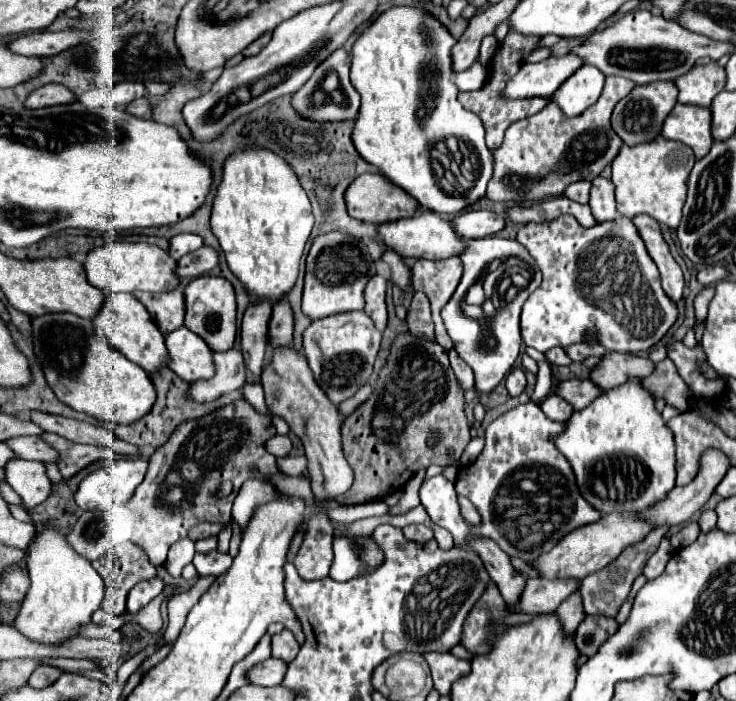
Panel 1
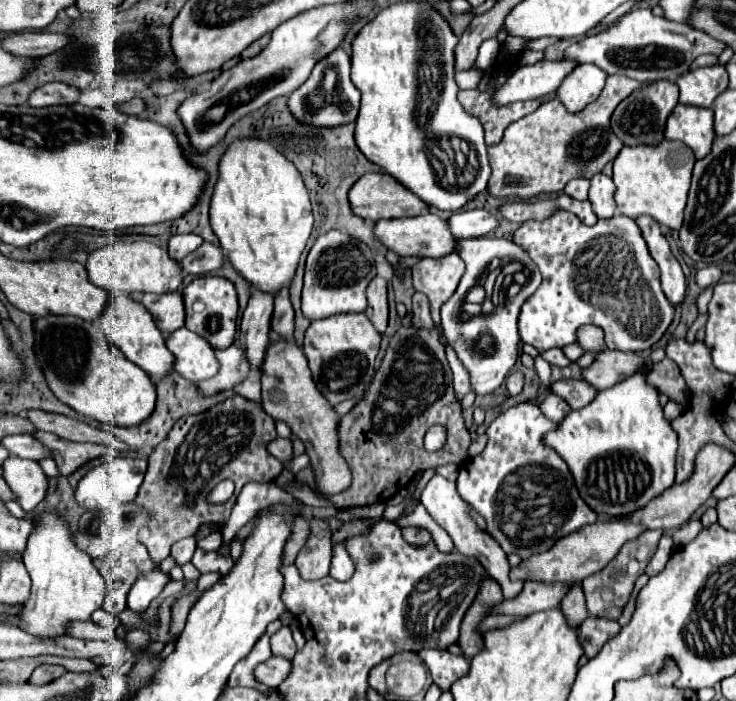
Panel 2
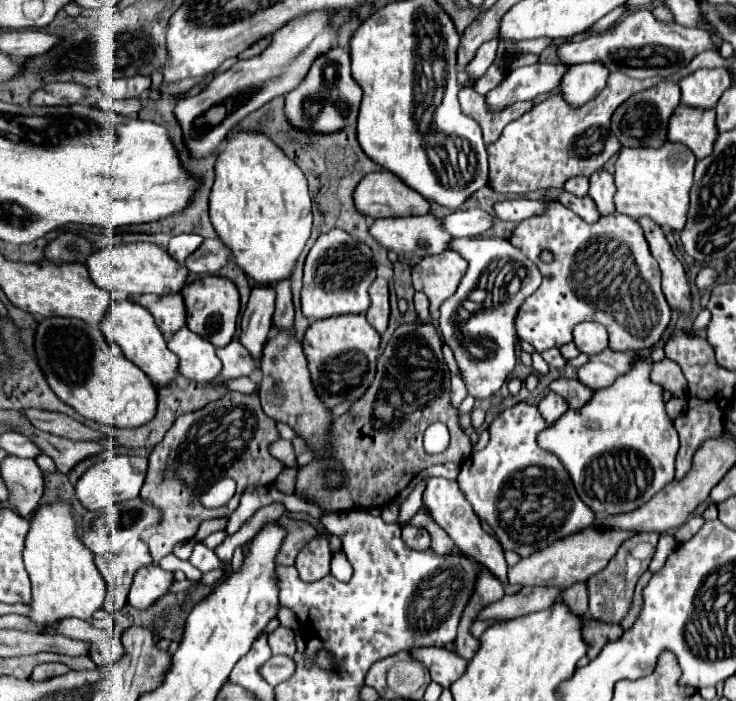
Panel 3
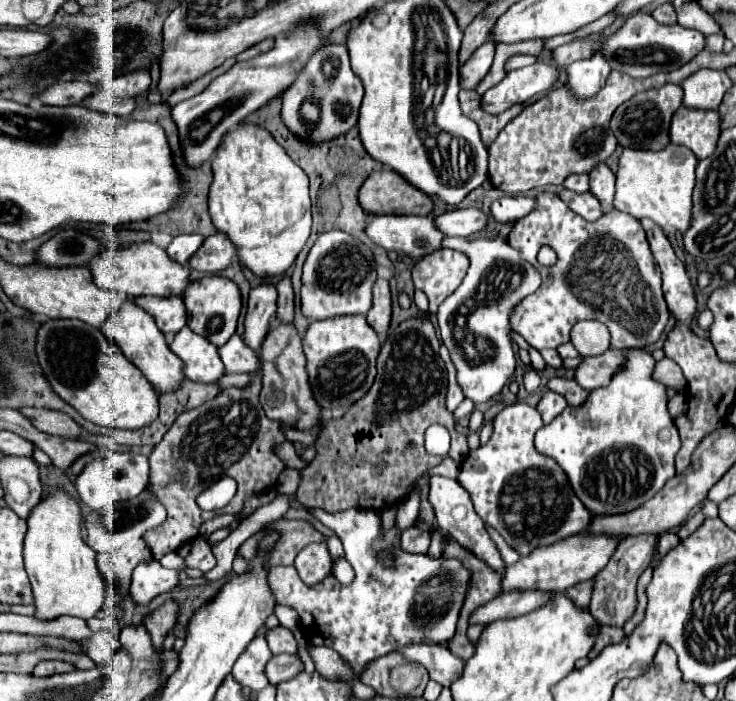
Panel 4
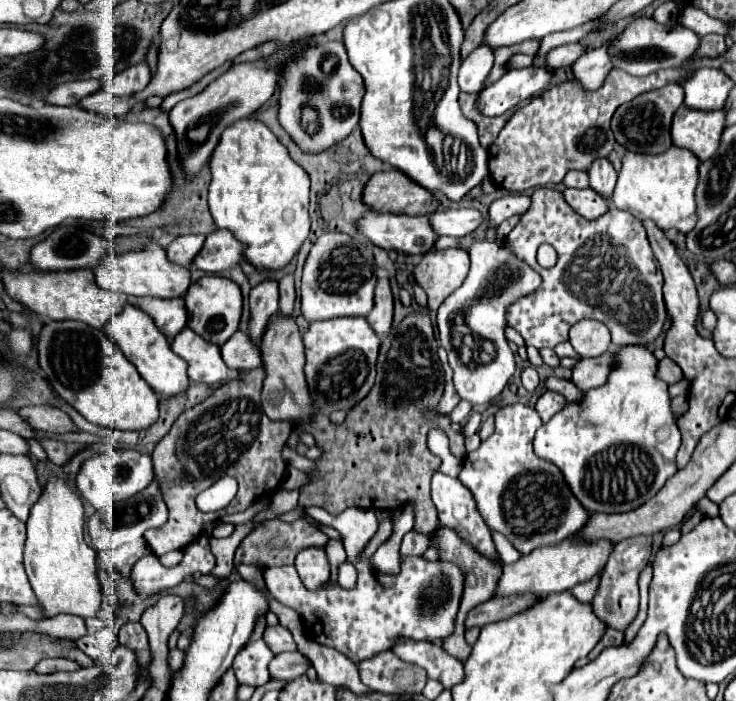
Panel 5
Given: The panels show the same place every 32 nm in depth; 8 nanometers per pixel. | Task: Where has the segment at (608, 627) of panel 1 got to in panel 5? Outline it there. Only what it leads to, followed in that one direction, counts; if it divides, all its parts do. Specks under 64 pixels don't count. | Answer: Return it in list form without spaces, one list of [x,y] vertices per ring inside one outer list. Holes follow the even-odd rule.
[[[606,628],[604,636],[602,636],[600,642],[594,646],[594,650],[588,654],[588,658],[596,658],[604,648],[608,648],[608,646],[616,646],[616,644],[622,644],[622,642],[624,642],[624,632],[622,632],[622,630]]]

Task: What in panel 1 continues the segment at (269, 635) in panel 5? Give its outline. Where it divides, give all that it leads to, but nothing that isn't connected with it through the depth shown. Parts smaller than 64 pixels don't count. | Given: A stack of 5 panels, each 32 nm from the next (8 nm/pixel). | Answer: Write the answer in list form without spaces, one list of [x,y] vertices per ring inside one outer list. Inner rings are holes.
[[[282,630],[280,634],[272,636],[272,656],[284,662],[292,662],[300,650],[300,644],[296,642],[294,634],[288,630]]]

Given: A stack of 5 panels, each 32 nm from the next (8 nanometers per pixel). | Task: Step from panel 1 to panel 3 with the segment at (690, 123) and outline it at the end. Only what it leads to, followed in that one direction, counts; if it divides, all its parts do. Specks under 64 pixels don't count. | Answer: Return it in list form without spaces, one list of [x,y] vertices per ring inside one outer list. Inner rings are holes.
[[[680,104],[668,122],[668,140],[686,144],[694,156],[706,158],[712,152],[716,132],[716,112]]]

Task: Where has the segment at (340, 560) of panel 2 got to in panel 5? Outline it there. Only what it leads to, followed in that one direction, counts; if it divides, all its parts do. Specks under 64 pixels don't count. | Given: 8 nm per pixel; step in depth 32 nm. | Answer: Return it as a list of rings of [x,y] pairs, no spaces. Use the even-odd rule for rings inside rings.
[[[344,562],[338,566],[338,584],[342,588],[352,588],[352,584],[356,582],[356,570],[352,568],[352,564]]]

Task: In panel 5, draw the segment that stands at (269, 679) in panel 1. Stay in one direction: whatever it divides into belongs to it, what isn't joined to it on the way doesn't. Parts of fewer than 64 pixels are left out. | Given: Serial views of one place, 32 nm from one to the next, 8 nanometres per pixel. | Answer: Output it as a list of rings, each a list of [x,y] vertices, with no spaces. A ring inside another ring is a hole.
[[[298,650],[296,652],[278,654],[268,664],[270,680],[284,680],[284,682],[306,674],[306,668],[308,668],[308,658],[302,652],[298,652]]]

